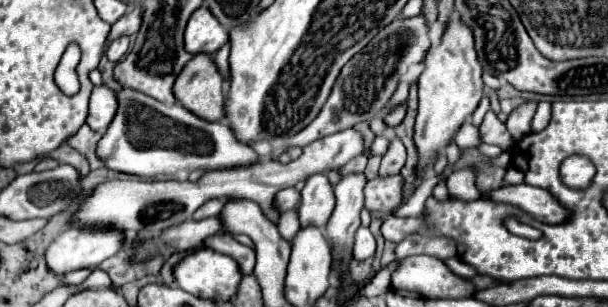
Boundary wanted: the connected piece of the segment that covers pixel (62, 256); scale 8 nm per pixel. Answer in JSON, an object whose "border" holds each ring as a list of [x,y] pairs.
{"border":[[[69,228],[55,238],[45,252],[47,264],[57,274],[67,274],[77,268],[95,268],[103,260],[125,248],[125,234],[117,230],[97,232]]]}

